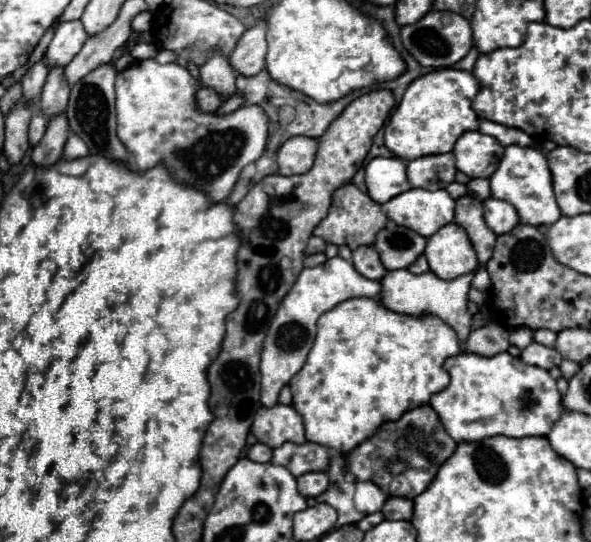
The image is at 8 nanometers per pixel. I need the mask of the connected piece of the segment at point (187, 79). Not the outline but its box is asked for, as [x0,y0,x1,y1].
[115,60,267,204]

